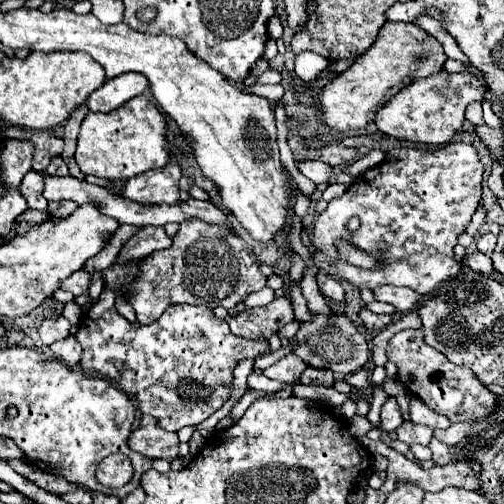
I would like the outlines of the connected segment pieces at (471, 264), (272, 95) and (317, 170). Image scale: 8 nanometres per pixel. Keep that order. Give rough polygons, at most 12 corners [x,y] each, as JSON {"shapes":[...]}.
{"shapes":[[[481,251],[467,255],[465,265],[469,269],[493,273],[491,257]],[[281,83],[248,87],[253,94],[279,101],[285,93]],[[297,161],[313,183],[327,183],[333,167],[323,161]]]}

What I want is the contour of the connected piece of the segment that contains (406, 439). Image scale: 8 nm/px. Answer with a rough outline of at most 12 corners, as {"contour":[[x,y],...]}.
{"contour":[[403,421],[395,433],[407,445],[427,445],[433,429]]}

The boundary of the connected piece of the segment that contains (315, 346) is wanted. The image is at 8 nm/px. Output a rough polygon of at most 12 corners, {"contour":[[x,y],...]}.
{"contour":[[311,313],[293,353],[337,379],[367,367],[365,333],[339,313]]}

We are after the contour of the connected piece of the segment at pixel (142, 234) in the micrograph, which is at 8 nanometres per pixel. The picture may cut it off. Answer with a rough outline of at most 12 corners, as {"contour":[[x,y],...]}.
{"contour":[[141,227],[121,249],[131,261],[167,249],[163,227]]}

